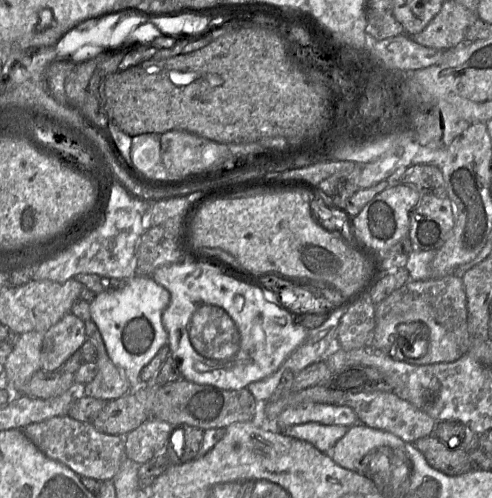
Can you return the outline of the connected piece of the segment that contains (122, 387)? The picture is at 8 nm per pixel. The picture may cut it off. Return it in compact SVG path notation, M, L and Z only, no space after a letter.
M92 320L83 322L85 324L86 339L91 340L97 348L96 364L98 373L91 382L78 387L79 393L105 401L123 397L130 391L130 384L124 371L116 366L108 356L96 324Z

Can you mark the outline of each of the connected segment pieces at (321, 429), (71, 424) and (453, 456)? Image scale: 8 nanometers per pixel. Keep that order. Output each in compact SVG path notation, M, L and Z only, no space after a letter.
M309 422L287 428L275 428L283 434L312 444L318 450L329 453L349 427Z
M67 415L31 423L21 430L44 455L66 465L80 477L101 482L112 480L126 456L124 436L103 433L92 423L80 422Z
M433 434L418 439L414 444L432 468L446 475L457 476L471 470L467 451L451 449Z

